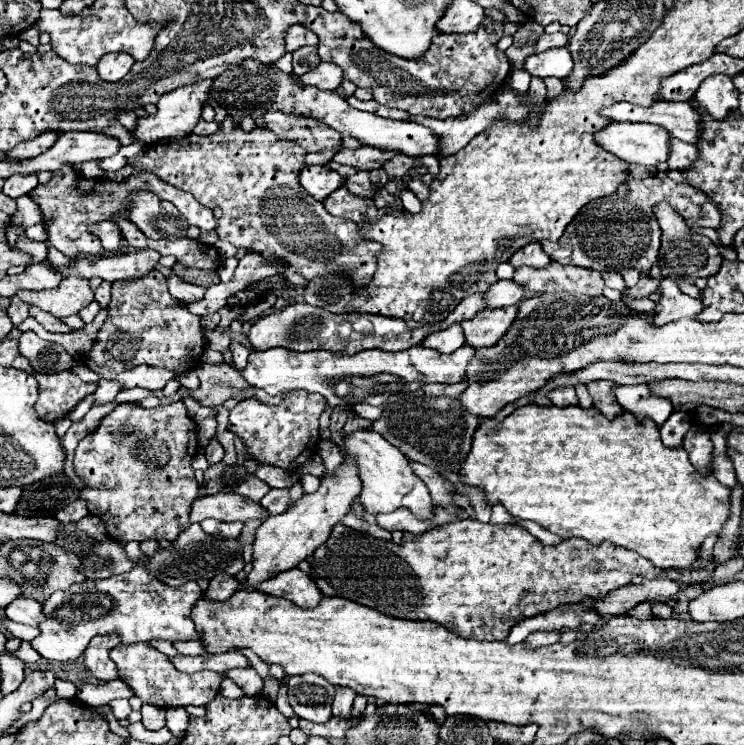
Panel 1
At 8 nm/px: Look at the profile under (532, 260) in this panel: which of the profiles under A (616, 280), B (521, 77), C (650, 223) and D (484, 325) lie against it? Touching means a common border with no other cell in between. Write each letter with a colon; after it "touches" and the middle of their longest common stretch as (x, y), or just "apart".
A: apart
B: apart
C: touches (545, 251)
D: apart

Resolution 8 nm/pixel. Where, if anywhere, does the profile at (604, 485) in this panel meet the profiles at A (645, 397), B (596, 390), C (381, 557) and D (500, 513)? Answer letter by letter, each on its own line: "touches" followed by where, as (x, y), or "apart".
A: touches (640, 420)
B: touches (605, 416)
C: touches (623, 547)
D: touches (506, 509)

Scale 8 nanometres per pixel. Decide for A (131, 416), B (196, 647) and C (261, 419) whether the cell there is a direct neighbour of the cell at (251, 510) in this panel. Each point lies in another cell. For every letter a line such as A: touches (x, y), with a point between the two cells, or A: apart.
A: touches (190, 509)
B: apart
C: apart

